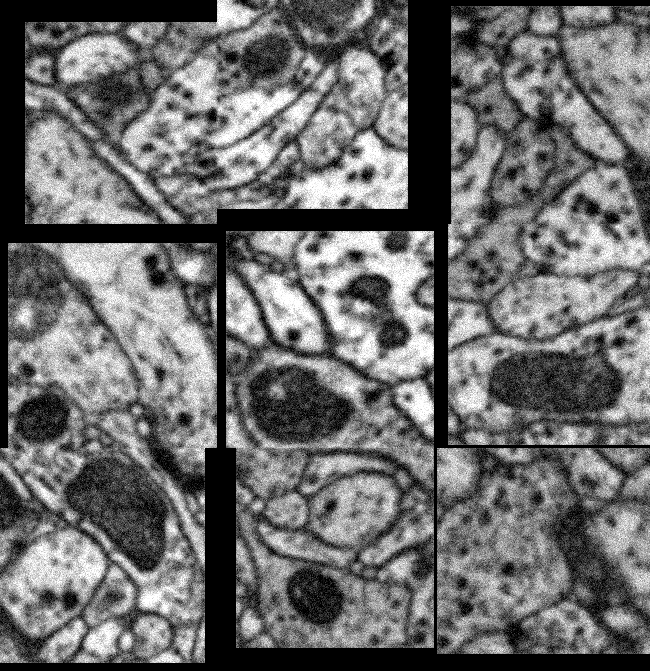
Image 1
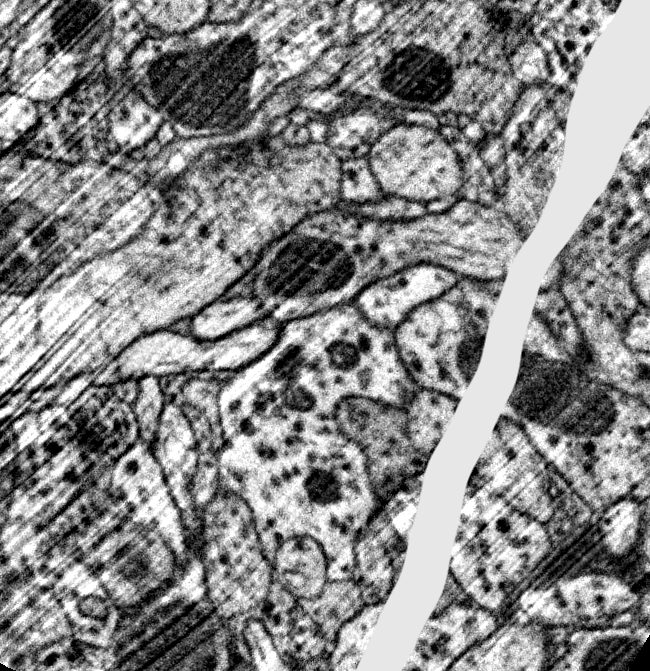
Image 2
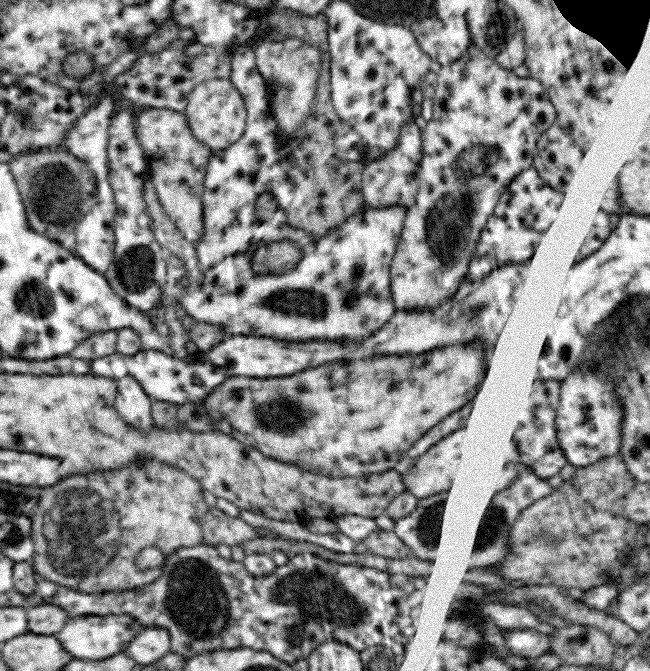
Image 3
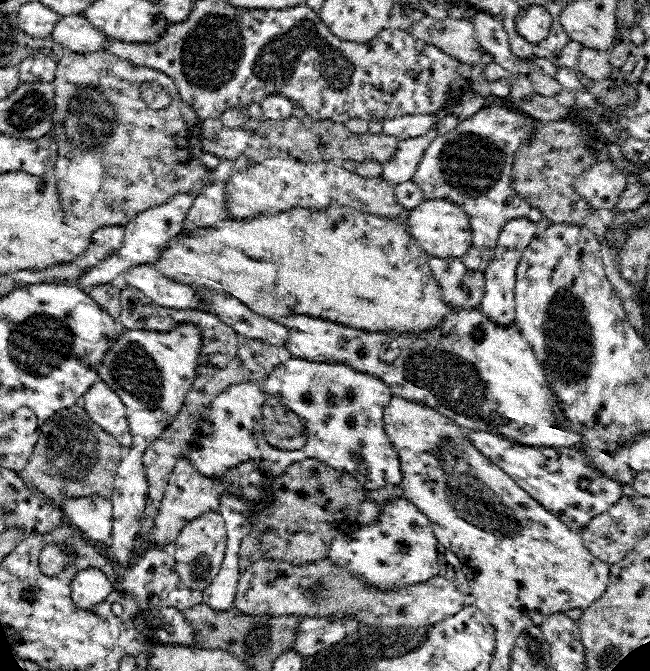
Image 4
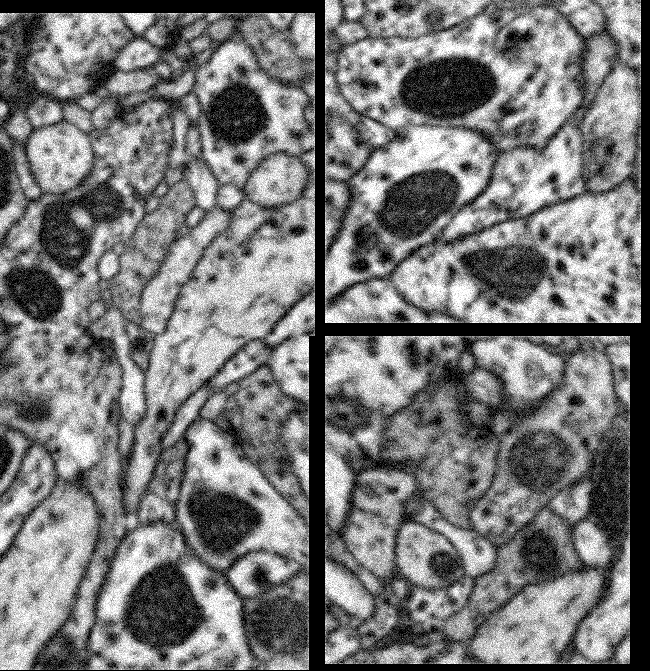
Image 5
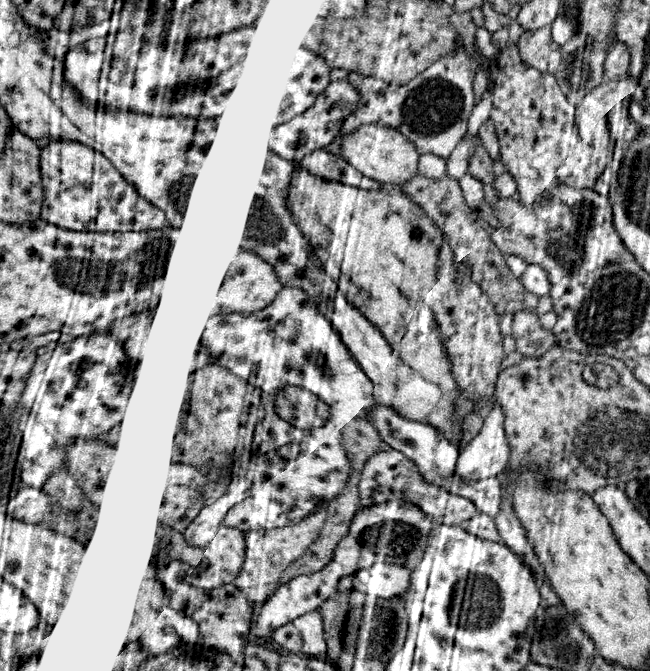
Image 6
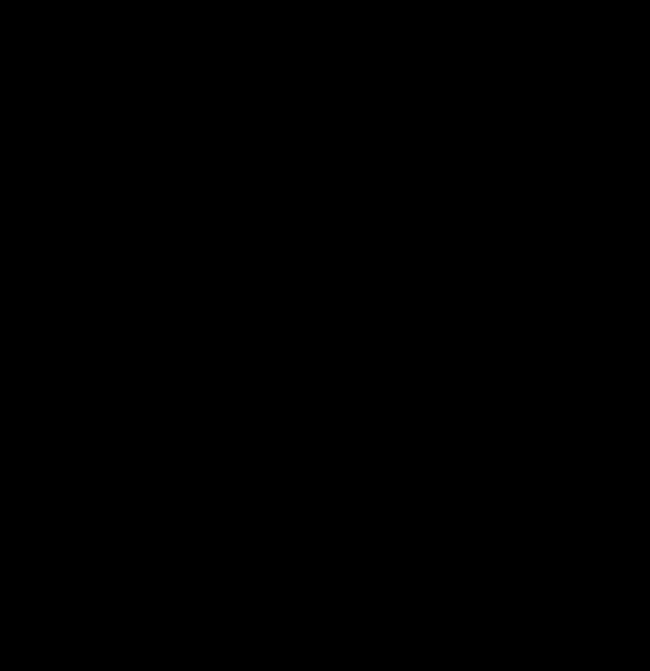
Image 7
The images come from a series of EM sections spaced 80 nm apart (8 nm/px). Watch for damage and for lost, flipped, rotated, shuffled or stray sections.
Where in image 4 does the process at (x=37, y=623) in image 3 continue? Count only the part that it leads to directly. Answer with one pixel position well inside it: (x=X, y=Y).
(x=74, y=34)

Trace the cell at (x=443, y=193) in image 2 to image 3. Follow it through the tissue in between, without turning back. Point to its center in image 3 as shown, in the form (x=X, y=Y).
(x=450, y=461)

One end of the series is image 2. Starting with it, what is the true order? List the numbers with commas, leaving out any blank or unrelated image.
2, 1, 3, 6, 4, 5

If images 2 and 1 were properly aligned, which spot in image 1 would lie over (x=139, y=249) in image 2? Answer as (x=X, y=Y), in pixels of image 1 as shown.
(x=134, y=356)

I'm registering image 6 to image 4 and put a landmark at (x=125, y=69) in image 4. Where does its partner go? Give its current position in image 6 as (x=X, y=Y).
(x=637, y=390)

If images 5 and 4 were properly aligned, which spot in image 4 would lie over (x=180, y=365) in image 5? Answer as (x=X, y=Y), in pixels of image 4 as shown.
(x=211, y=262)

